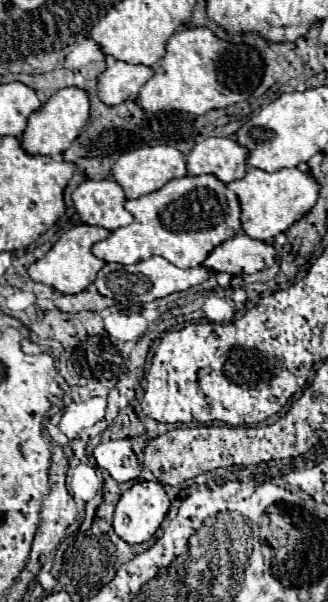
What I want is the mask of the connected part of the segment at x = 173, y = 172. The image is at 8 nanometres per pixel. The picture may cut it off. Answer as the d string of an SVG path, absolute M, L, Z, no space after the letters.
M169 145L141 147L141 149L133 149L129 153L123 153L111 169L111 177L123 187L127 199L135 199L135 197L153 193L153 191L161 189L165 183L169 183L171 179L179 179L185 175L187 175L185 155L179 153L175 147L169 147Z

